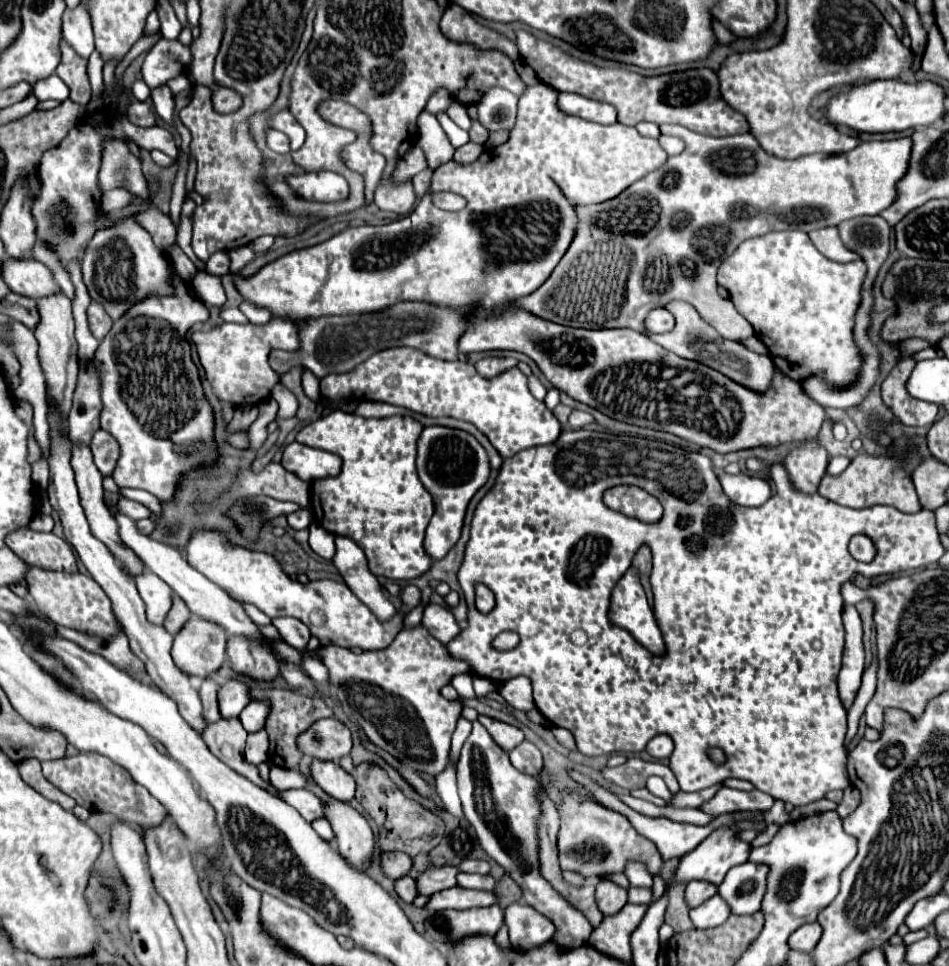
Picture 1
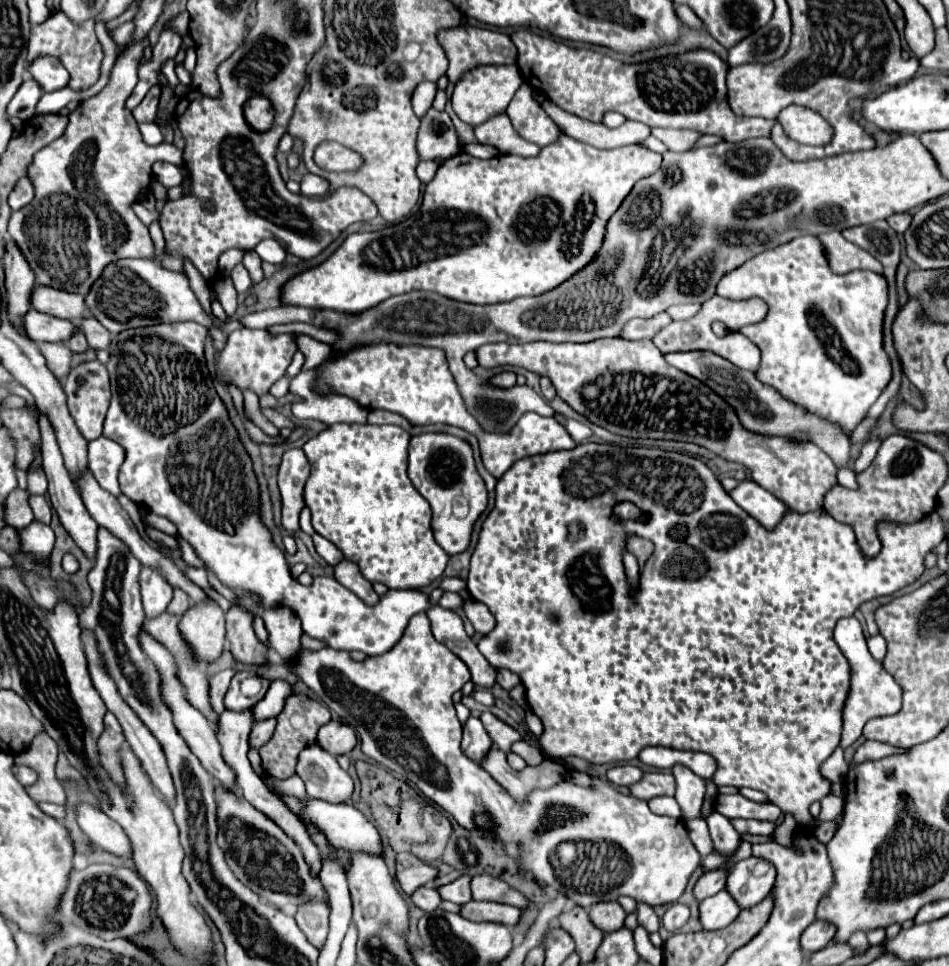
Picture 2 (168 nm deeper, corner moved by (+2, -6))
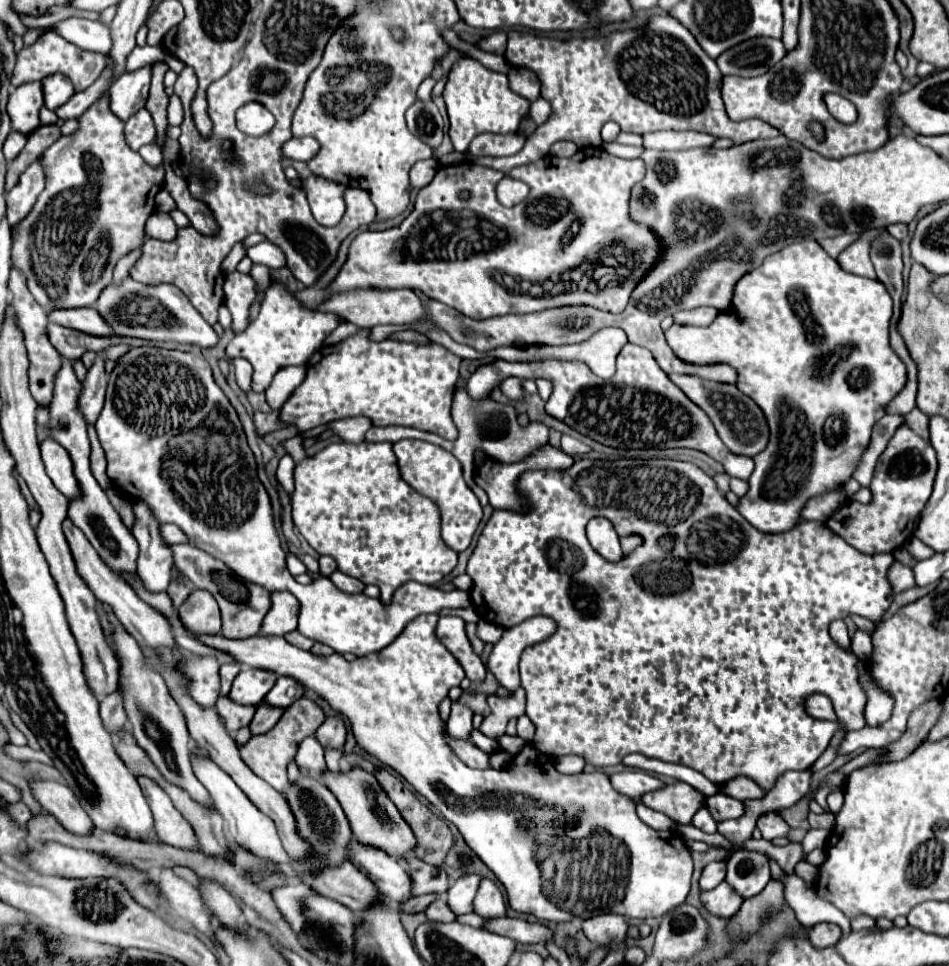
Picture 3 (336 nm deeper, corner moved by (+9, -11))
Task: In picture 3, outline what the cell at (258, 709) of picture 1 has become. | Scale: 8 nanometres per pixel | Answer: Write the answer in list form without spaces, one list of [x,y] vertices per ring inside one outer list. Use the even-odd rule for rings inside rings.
[[[277,677],[277,683],[273,685],[273,689],[265,695],[263,703],[269,707],[289,707],[295,699],[299,699],[303,695],[303,685],[299,685],[297,681],[291,681],[291,677]]]

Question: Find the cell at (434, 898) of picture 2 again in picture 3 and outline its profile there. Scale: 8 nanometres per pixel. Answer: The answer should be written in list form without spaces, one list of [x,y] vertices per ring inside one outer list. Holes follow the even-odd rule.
[[[437,897],[427,909],[425,909],[425,915],[429,921],[443,921],[443,923],[451,923],[455,921],[455,913],[449,911],[447,903],[443,897]]]

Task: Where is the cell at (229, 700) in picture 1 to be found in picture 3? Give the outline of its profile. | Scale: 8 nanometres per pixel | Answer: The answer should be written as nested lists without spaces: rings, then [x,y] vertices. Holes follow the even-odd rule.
[[[241,669],[233,681],[229,699],[239,705],[259,705],[261,699],[271,691],[275,685],[275,675],[261,669]]]

